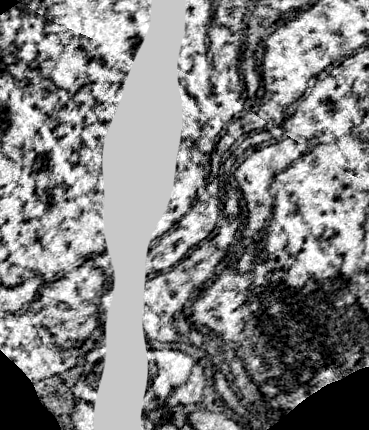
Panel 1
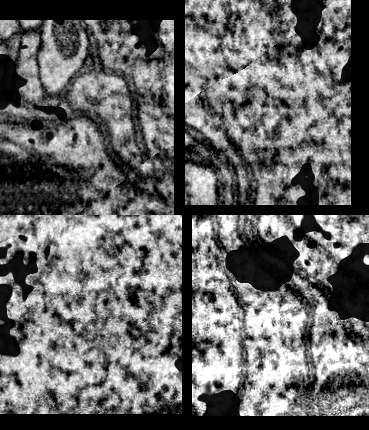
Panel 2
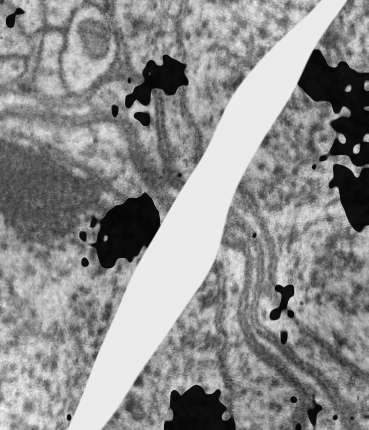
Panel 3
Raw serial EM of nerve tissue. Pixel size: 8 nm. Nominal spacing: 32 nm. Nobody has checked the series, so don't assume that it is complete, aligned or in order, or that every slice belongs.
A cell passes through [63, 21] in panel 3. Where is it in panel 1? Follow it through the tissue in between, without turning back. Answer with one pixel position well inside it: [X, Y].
[86, 418]

